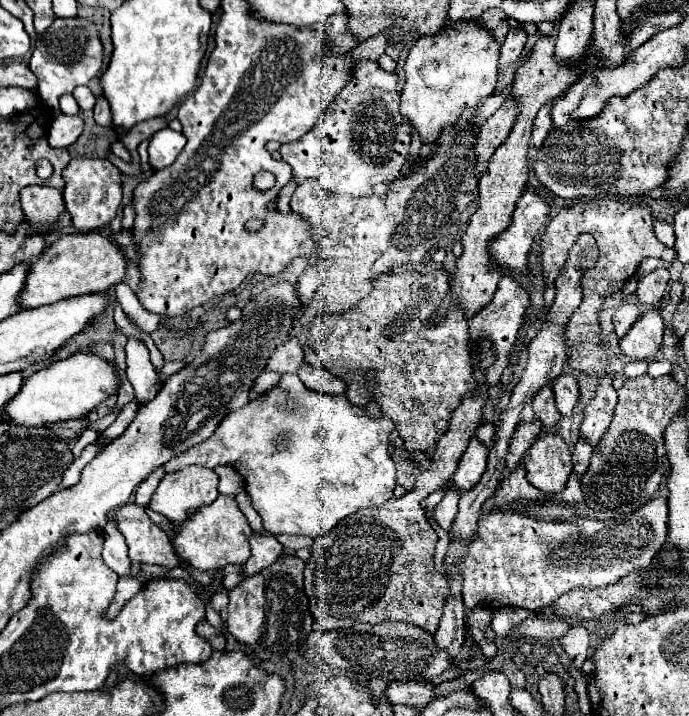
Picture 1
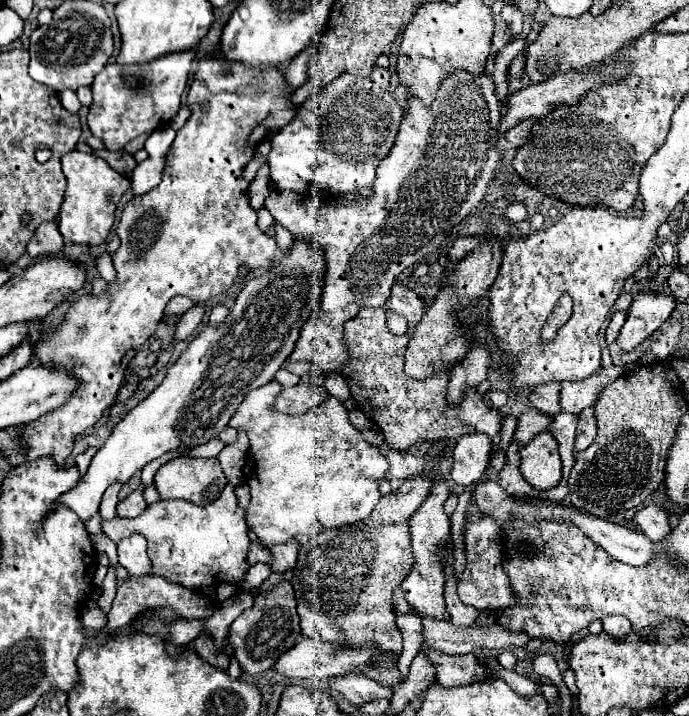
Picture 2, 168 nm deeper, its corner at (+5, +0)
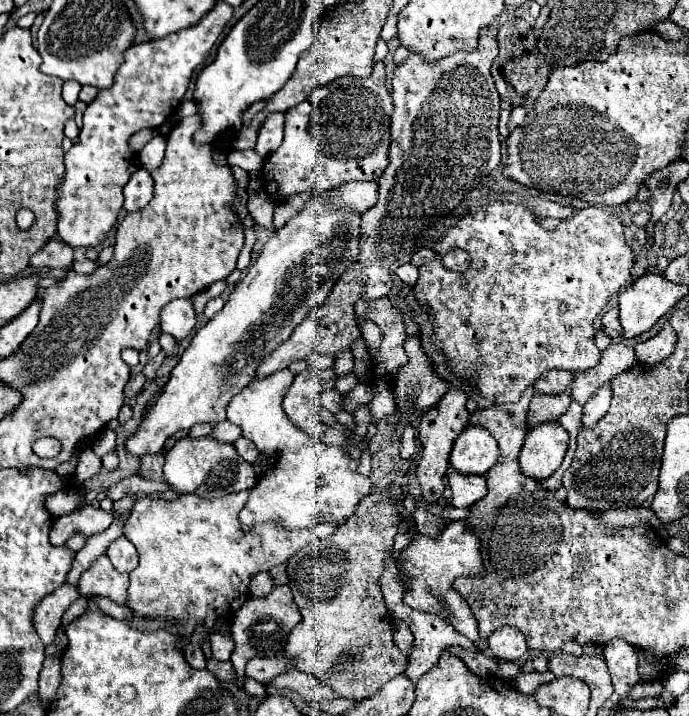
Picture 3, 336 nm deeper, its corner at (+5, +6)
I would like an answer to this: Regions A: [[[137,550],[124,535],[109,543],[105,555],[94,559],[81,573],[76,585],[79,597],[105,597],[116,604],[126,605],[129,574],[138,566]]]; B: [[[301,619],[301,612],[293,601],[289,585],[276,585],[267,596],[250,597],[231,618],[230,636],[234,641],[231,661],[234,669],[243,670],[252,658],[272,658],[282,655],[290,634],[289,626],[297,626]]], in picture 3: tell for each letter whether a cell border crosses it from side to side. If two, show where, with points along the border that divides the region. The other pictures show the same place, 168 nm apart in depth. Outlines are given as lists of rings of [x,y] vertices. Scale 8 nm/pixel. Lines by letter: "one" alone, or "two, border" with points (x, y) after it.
A: two, border (106, 554), (112, 565), (118, 571), (124, 572), (127, 575)
B: one

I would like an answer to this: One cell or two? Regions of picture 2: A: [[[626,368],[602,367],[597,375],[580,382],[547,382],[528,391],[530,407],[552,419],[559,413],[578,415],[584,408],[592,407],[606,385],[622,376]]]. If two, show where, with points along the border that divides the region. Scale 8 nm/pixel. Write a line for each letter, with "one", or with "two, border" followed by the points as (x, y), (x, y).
A: two, border (560, 383), (557, 403), (563, 411)

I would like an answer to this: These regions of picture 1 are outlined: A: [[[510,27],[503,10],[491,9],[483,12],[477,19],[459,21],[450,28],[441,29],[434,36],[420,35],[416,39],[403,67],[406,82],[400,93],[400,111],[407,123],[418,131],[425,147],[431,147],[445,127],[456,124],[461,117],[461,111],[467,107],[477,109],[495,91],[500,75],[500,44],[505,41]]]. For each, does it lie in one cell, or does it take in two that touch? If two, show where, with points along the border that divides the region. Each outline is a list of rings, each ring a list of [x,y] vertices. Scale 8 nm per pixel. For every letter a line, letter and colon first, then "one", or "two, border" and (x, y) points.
A: two, border (477, 19), (488, 30), (500, 43)

